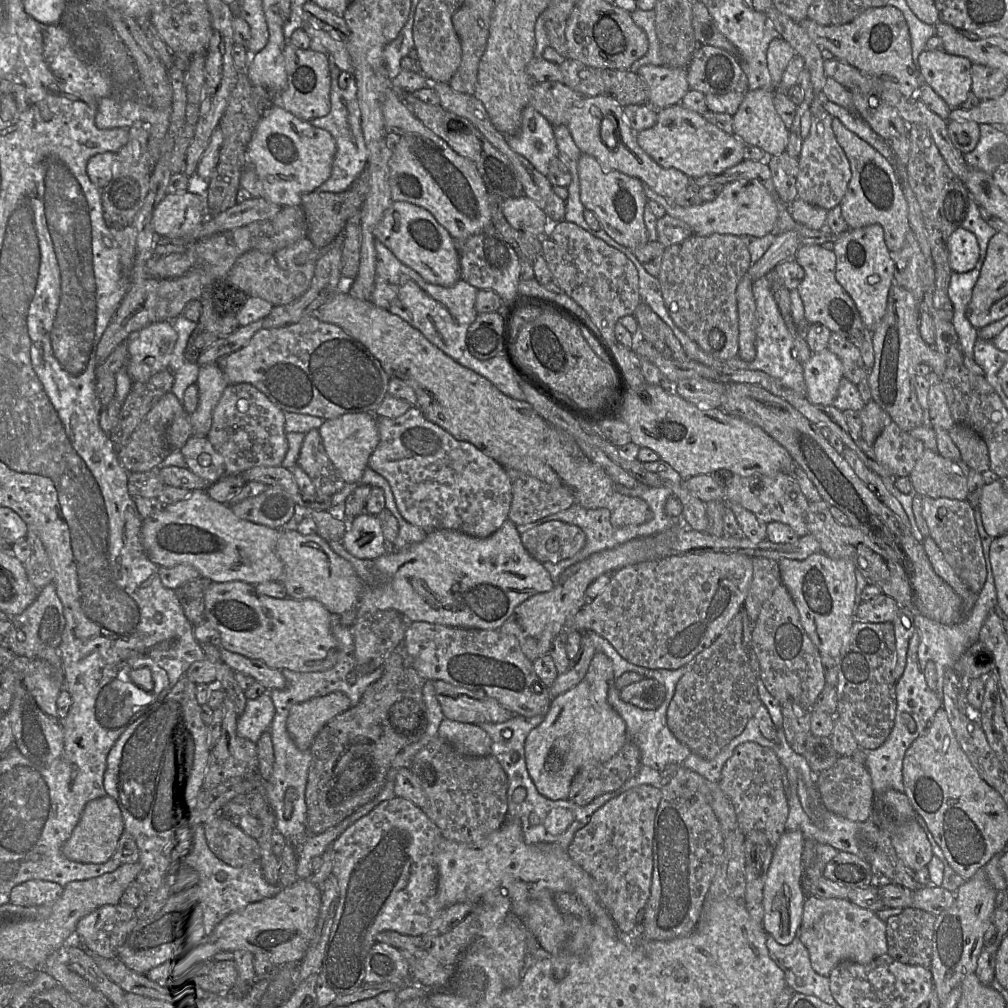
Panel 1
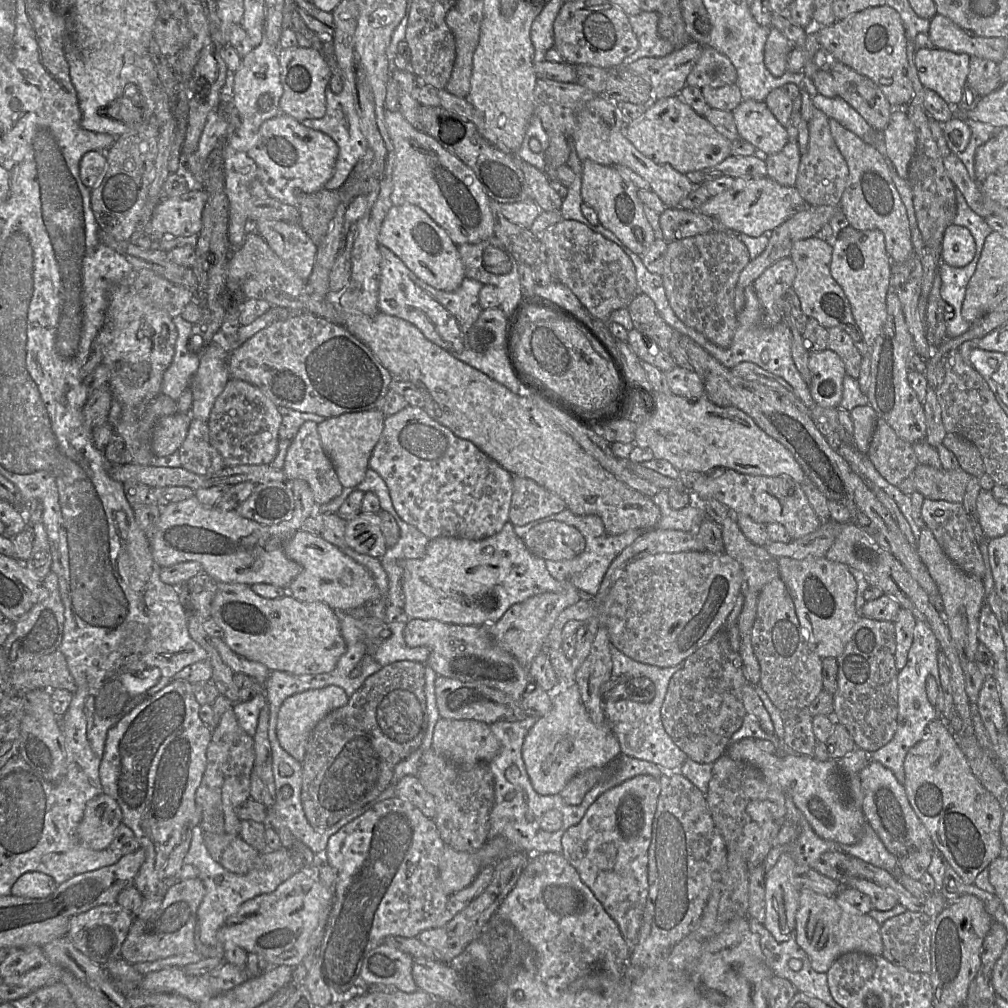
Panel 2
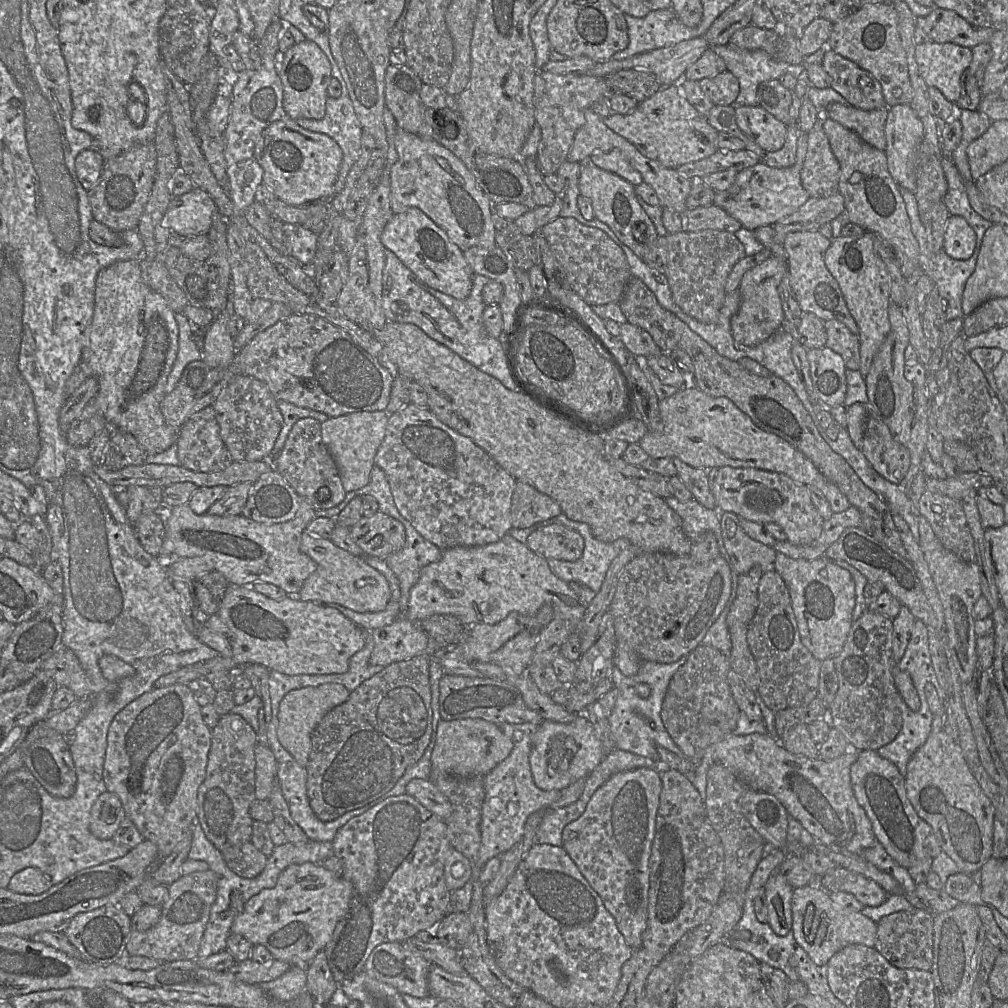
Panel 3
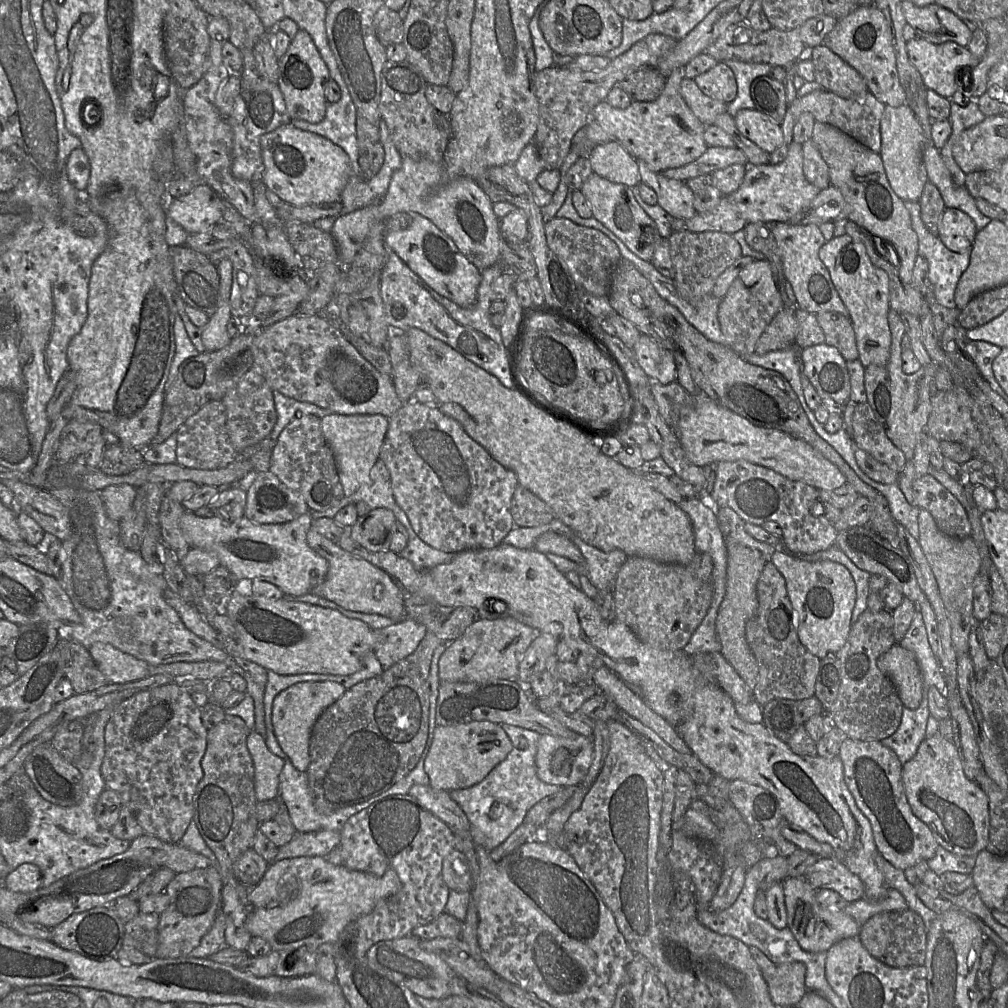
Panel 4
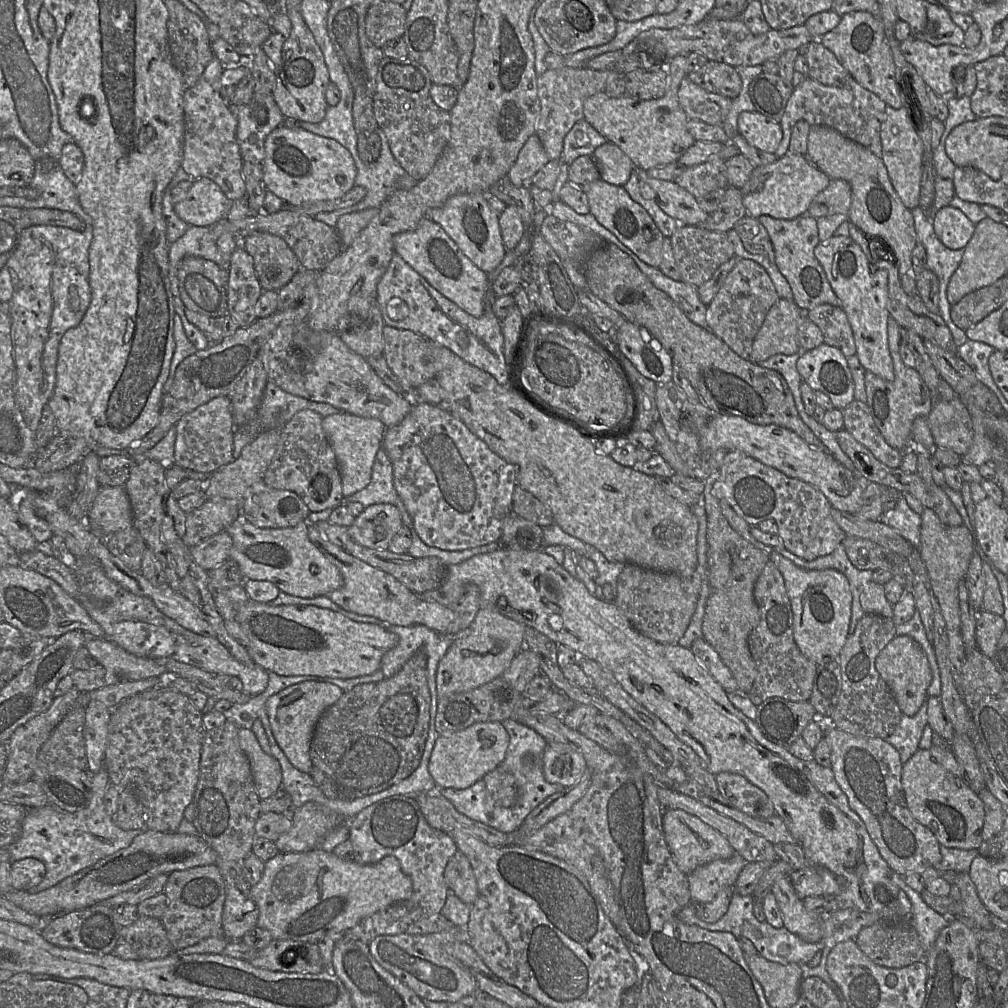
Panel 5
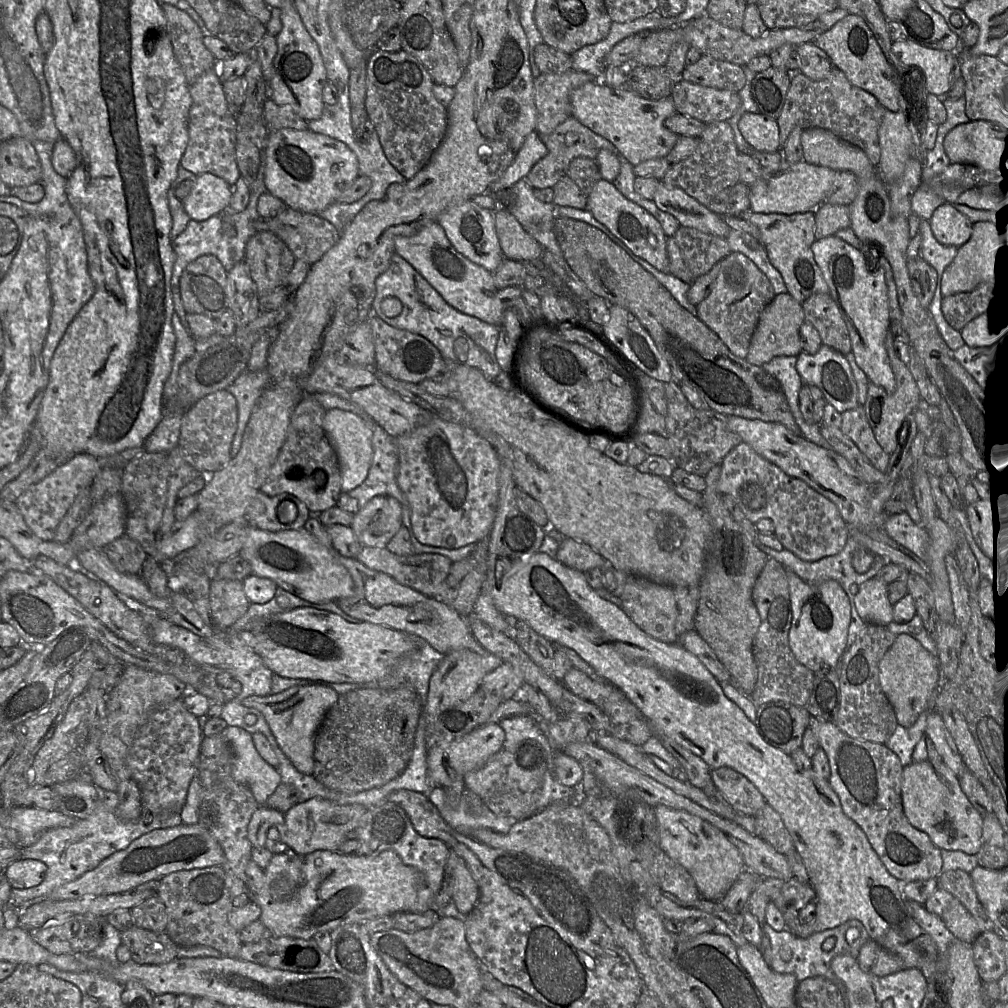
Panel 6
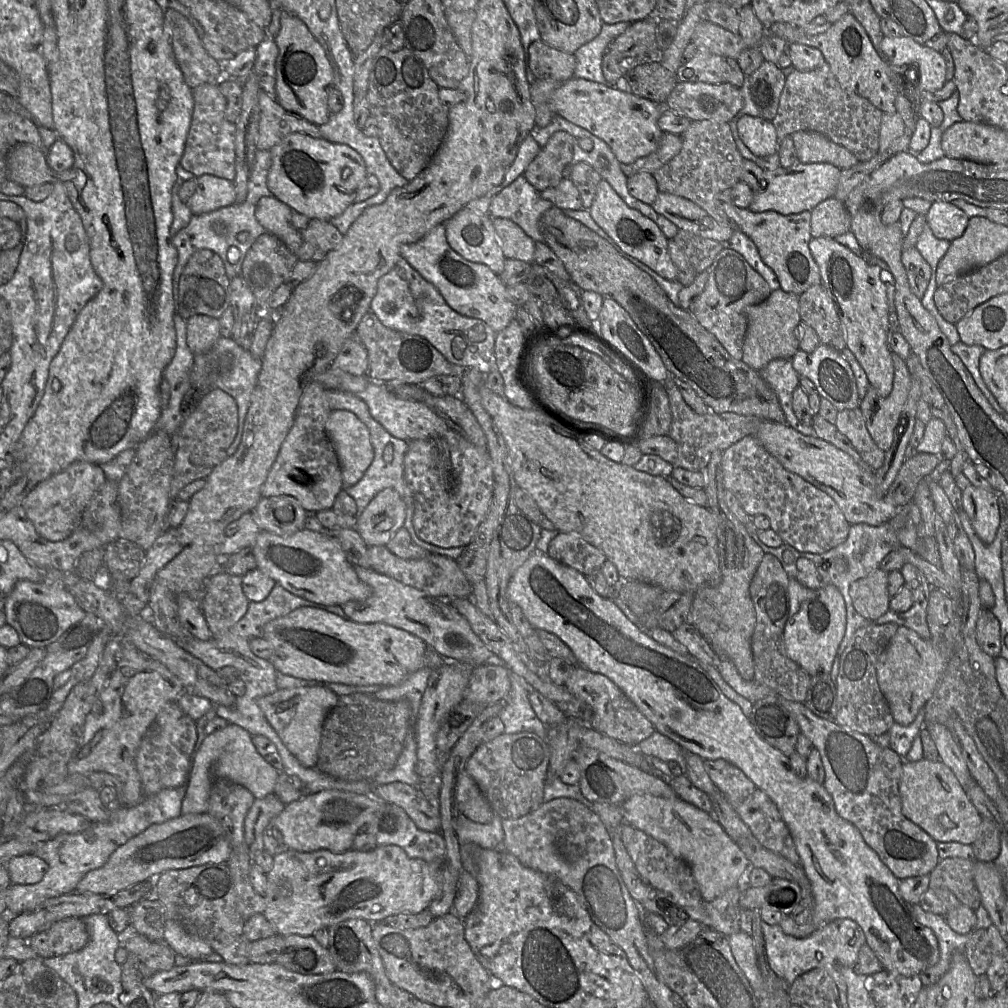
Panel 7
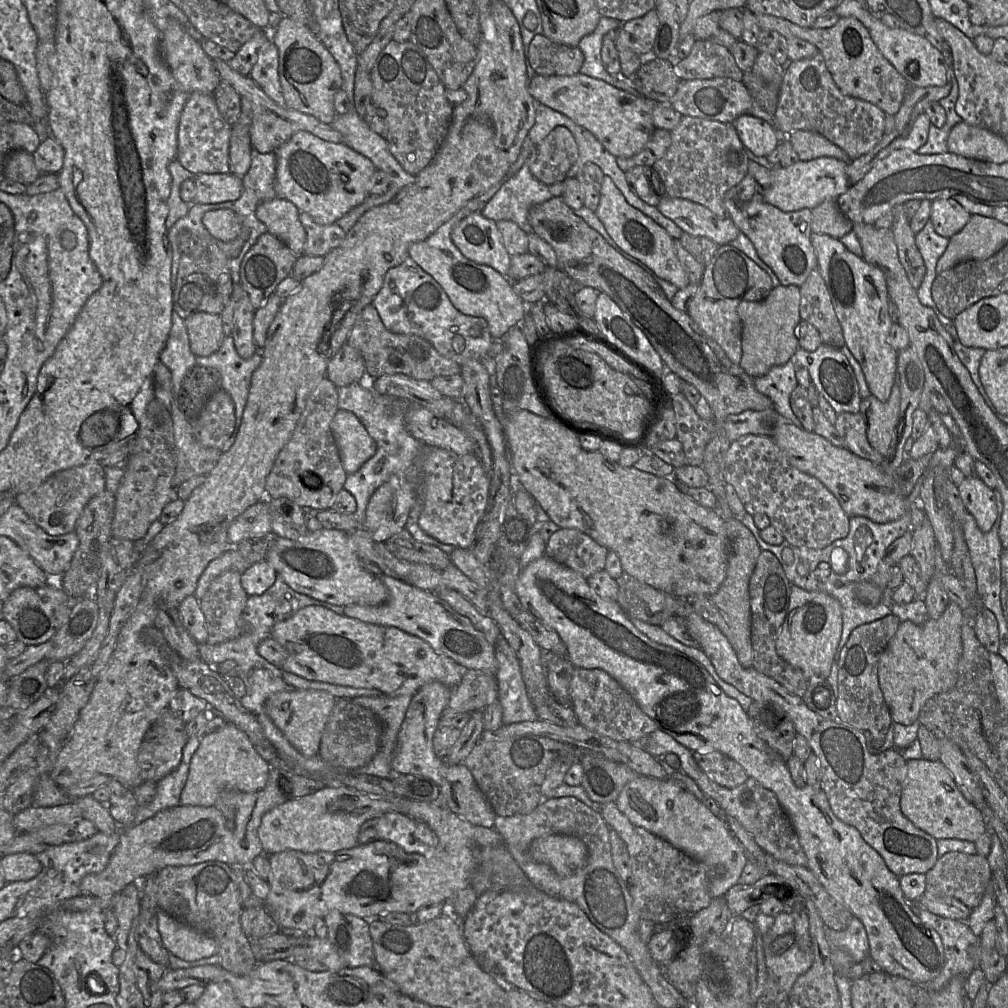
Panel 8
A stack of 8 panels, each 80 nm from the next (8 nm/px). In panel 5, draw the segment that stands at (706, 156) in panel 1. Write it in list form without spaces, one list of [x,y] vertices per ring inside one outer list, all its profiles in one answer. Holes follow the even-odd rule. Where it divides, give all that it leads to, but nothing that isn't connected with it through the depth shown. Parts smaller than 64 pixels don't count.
[[[677,55],[666,62],[668,72],[668,89],[665,95],[655,100],[641,100],[625,95],[620,98],[609,97],[605,92],[599,92],[584,101],[584,120],[591,124],[609,142],[619,146],[632,160],[636,168],[649,170],[660,165],[677,161],[685,151],[695,143],[694,137],[688,130],[689,118],[678,101],[678,89],[686,77],[686,55]]]

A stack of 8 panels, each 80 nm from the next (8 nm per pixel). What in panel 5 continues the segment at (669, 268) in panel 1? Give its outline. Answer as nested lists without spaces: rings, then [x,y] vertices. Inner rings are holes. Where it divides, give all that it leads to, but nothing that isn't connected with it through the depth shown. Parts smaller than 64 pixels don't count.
[[[679,225],[670,236],[670,240],[682,281],[696,287],[707,282],[722,264],[735,255],[734,245],[728,239],[726,232],[711,231],[699,226]]]

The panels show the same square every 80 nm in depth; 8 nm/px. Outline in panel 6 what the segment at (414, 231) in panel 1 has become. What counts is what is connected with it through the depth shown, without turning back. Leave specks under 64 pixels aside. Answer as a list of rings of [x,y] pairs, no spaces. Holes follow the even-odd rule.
[[[438,222],[425,225],[411,236],[398,236],[395,240],[395,251],[407,260],[451,307],[487,324],[500,325],[504,311],[497,297],[498,289],[493,273],[459,253]]]

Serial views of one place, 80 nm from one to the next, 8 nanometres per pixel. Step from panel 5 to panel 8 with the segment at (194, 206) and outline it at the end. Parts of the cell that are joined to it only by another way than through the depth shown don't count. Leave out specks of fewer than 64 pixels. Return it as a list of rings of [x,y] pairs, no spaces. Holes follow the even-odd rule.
[[[233,173],[200,174],[194,177],[196,204],[216,204],[237,200],[243,191],[243,181]]]

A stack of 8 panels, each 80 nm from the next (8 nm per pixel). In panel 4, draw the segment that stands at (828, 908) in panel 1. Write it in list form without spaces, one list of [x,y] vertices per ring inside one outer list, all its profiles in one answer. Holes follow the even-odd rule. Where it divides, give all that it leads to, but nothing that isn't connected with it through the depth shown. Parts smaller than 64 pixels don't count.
[[[804,877],[786,878],[782,882],[787,927],[800,947],[807,952],[827,952],[834,944],[845,938],[858,937],[861,927],[849,915],[841,910],[829,910],[816,900],[817,891]]]

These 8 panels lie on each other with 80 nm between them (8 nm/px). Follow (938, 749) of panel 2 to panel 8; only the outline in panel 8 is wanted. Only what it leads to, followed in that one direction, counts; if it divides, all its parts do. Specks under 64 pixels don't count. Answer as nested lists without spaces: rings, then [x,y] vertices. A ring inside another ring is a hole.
[[[924,758],[910,760],[906,767],[900,808],[902,814],[914,826],[936,840],[957,839],[975,843],[986,832],[981,811],[963,796],[951,773],[941,761],[928,761]]]

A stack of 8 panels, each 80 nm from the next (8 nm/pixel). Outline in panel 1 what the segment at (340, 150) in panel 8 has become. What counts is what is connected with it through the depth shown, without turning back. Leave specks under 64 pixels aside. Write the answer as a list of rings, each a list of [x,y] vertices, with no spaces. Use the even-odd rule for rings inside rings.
[[[272,103],[253,131],[247,164],[255,169],[262,183],[260,197],[281,207],[298,206],[304,194],[315,191],[330,177],[335,152],[336,142],[328,131],[297,118],[279,103]]]

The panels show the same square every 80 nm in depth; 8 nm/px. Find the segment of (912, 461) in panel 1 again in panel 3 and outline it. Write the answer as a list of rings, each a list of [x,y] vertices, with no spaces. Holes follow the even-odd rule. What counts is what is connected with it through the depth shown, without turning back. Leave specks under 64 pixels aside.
[[[868,414],[861,448],[873,469],[883,478],[900,484],[910,467],[909,450],[897,442],[888,426]]]

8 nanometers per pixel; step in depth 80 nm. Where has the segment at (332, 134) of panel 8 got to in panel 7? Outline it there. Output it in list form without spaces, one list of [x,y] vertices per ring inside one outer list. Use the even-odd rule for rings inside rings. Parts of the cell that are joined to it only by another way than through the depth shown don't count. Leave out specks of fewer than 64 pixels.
[[[261,89],[259,93],[260,120],[256,146],[270,151],[292,133],[304,133],[322,138],[319,126],[282,107],[274,97]]]

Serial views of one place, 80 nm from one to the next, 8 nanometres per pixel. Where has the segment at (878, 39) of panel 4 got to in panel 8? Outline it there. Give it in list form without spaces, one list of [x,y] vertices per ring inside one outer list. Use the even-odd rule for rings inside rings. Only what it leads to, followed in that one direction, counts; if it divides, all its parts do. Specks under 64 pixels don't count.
[[[755,15],[761,30],[775,31],[782,38],[798,38],[813,44],[822,54],[825,65],[839,90],[847,96],[870,102],[886,115],[895,116],[910,89],[907,80],[882,55],[866,27],[854,17],[841,17],[827,29],[802,28],[787,20]]]

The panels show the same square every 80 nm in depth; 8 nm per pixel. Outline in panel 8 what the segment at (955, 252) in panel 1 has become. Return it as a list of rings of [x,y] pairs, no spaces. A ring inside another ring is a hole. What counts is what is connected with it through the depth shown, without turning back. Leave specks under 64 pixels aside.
[[[956,196],[932,201],[930,221],[936,233],[951,238],[968,223],[971,215],[957,202]]]

